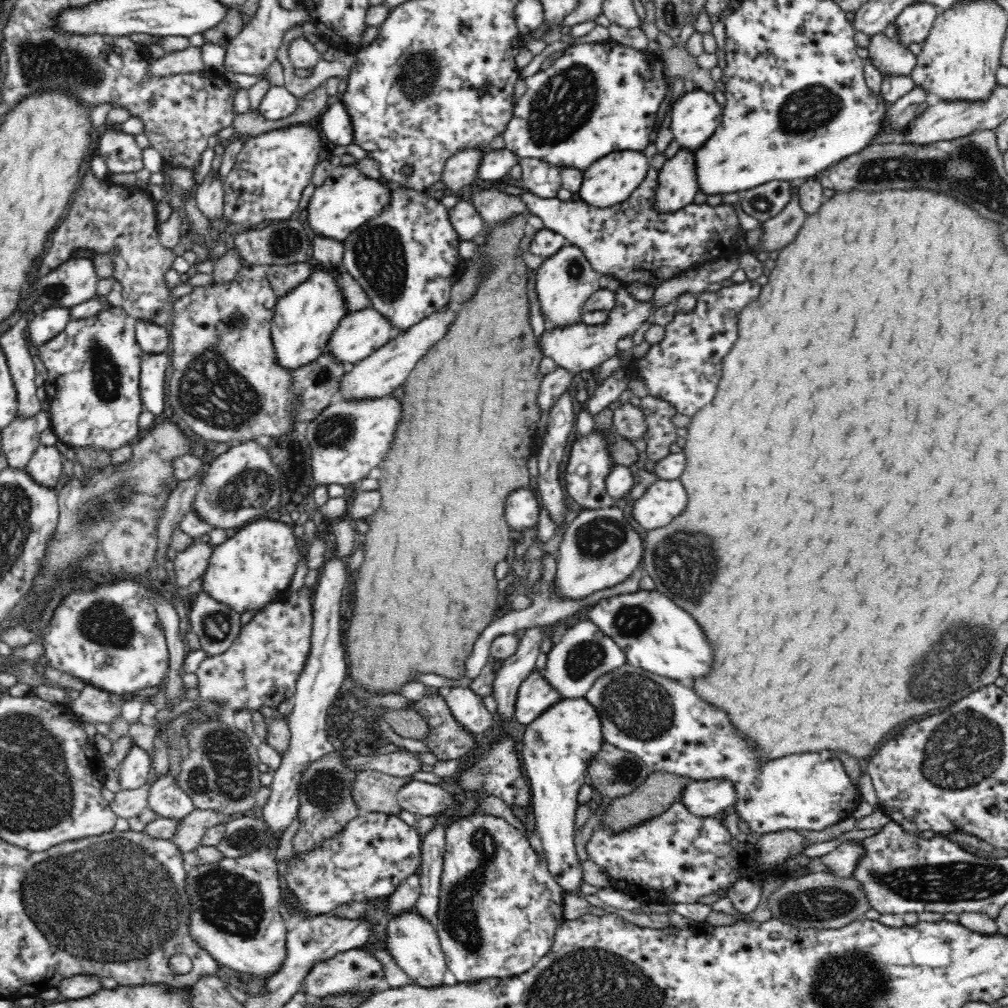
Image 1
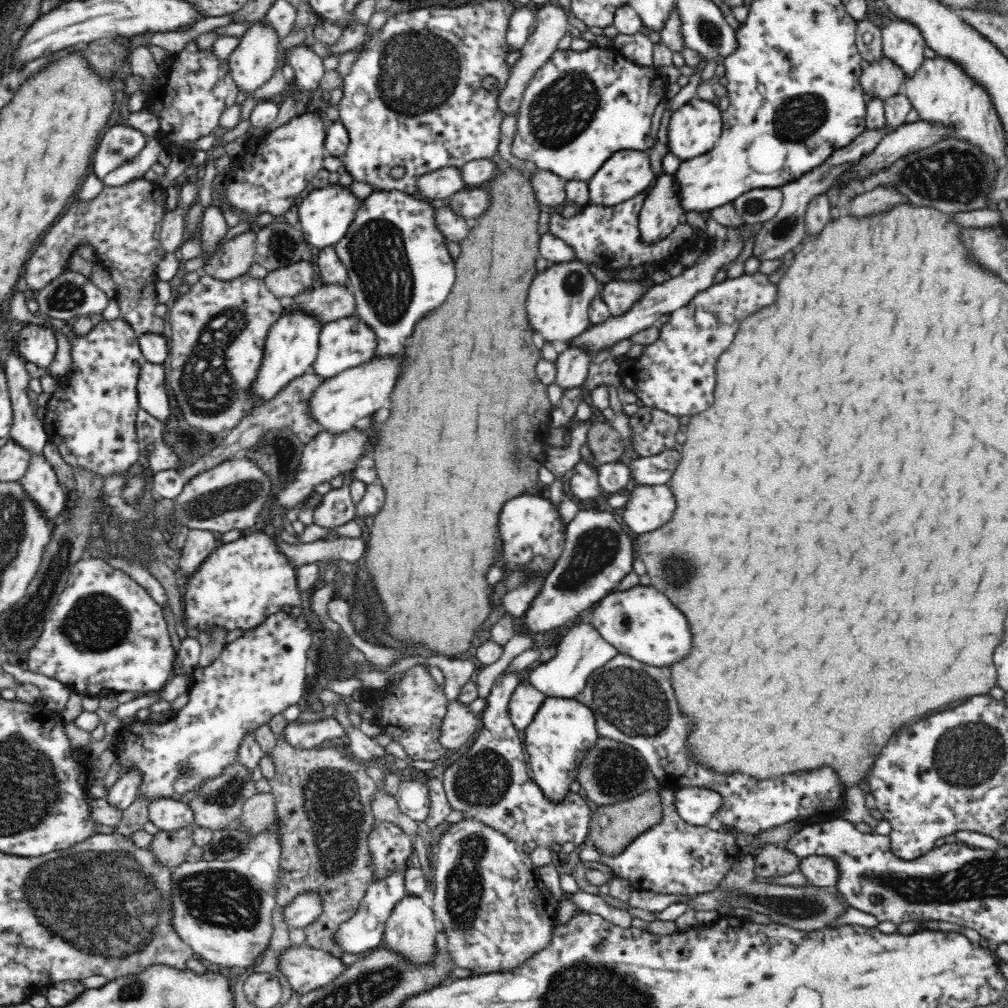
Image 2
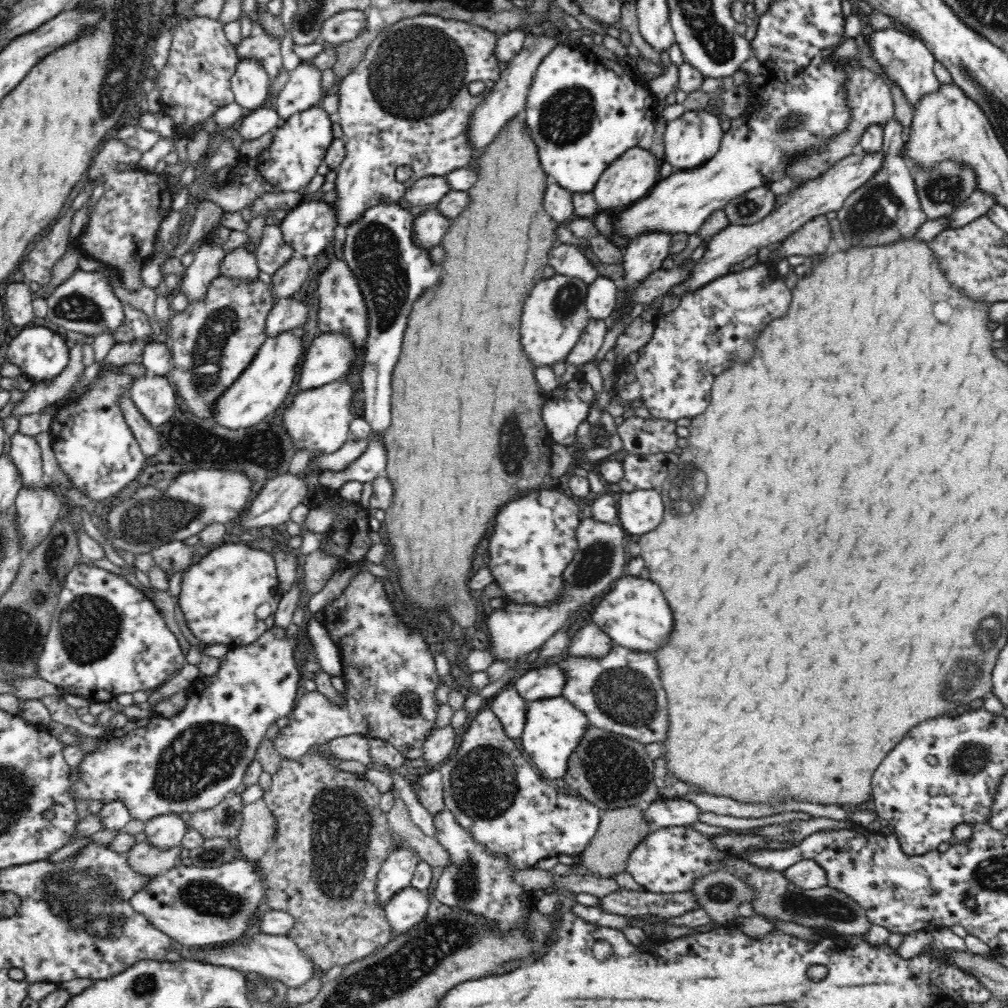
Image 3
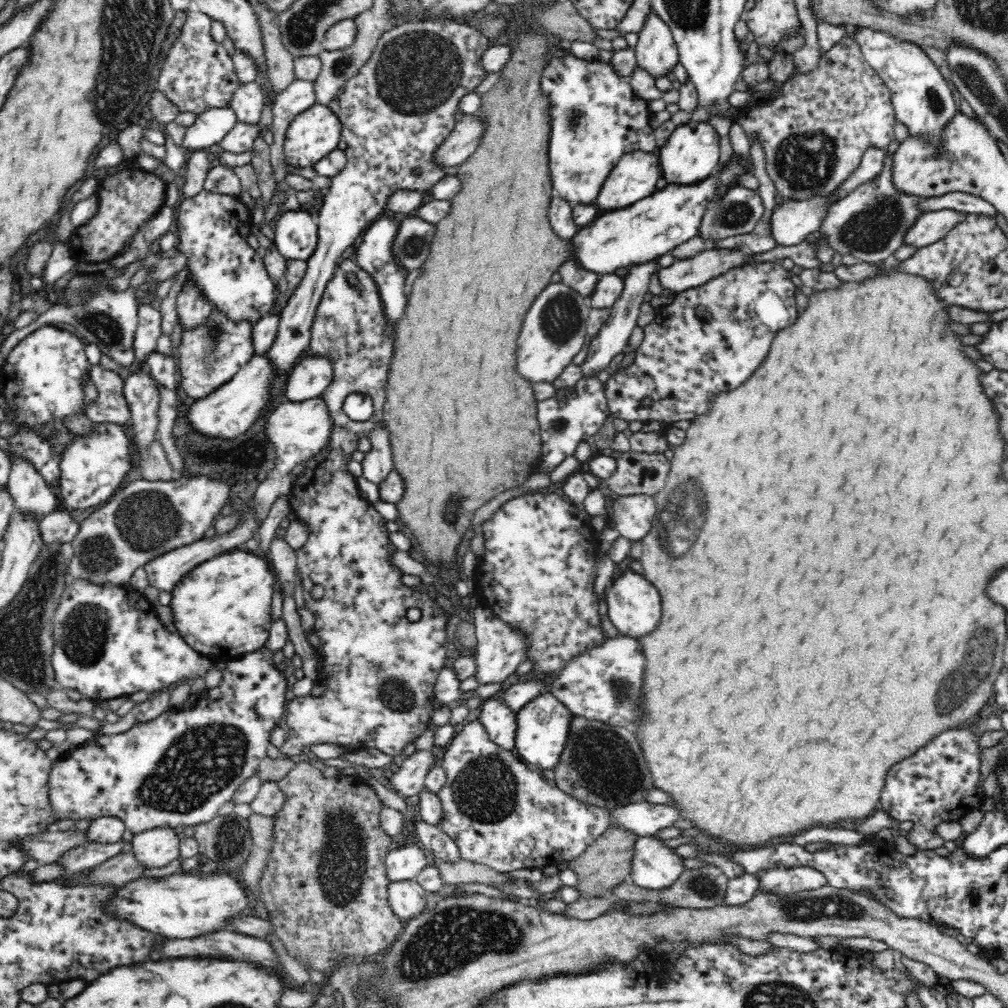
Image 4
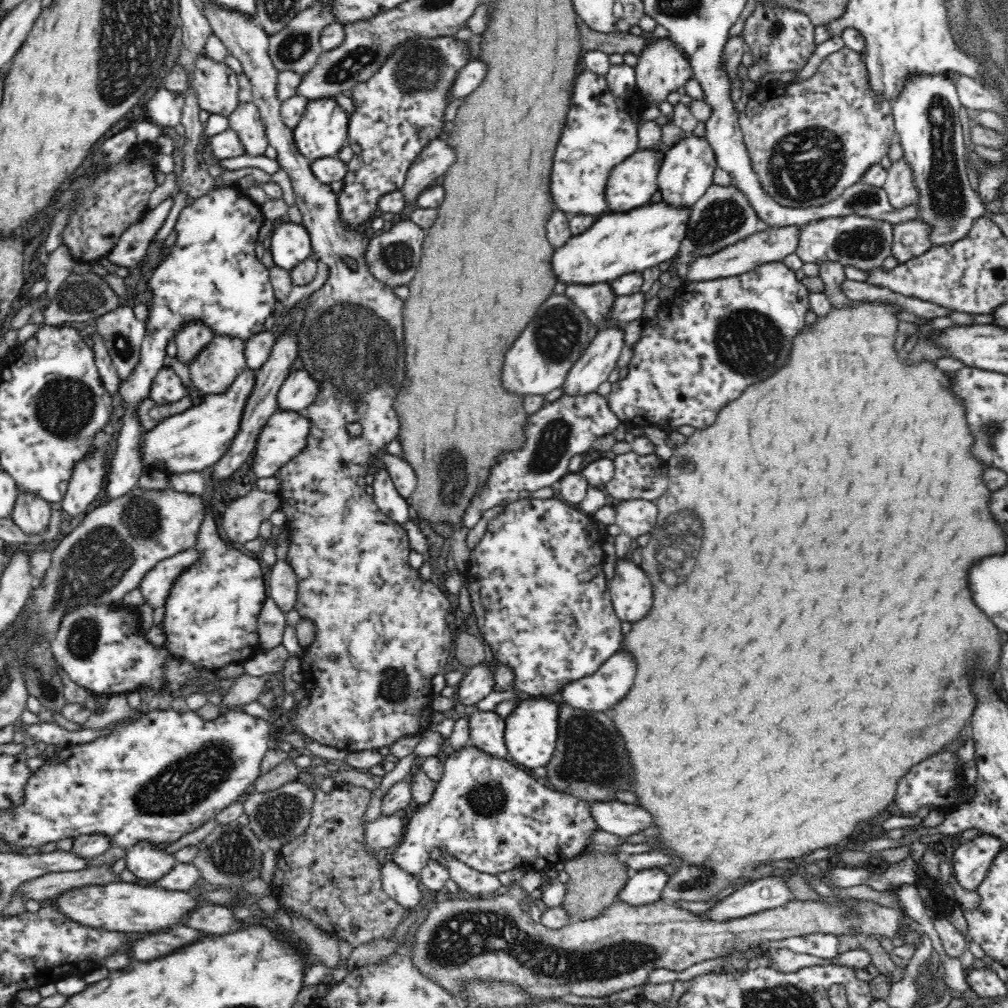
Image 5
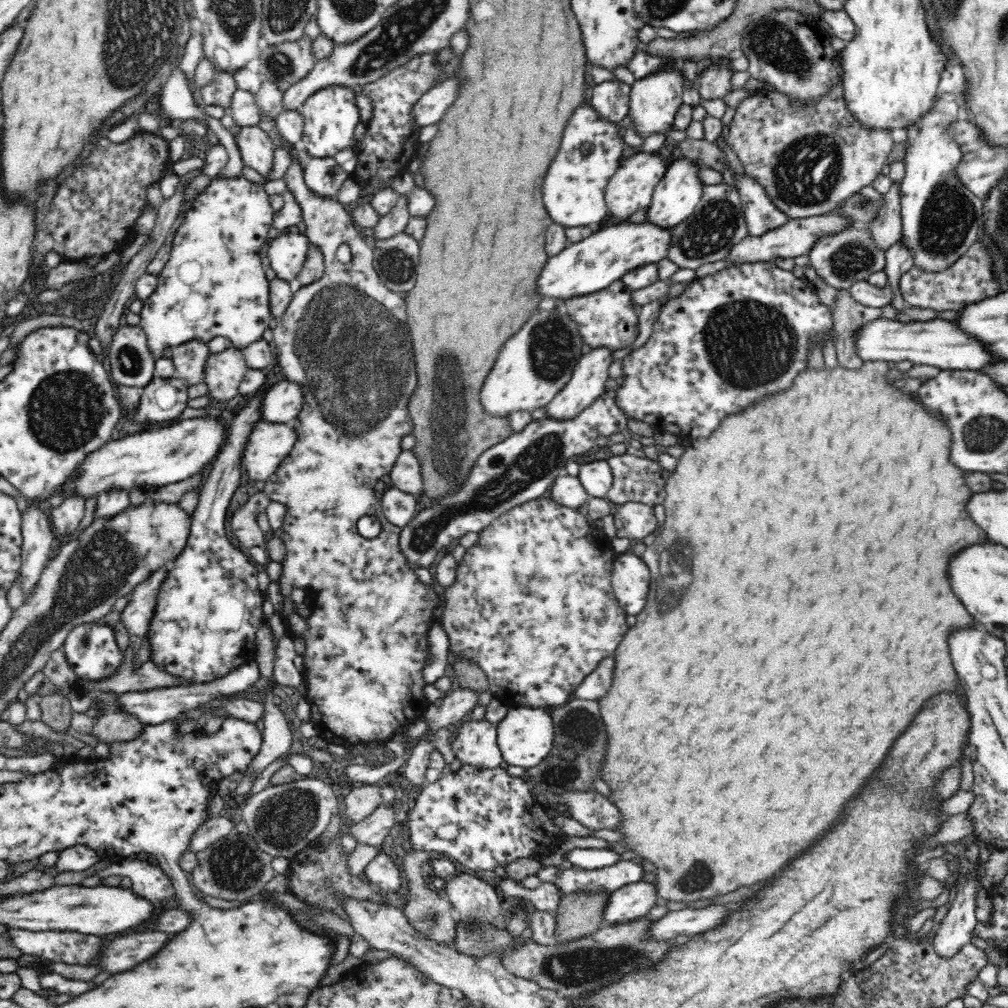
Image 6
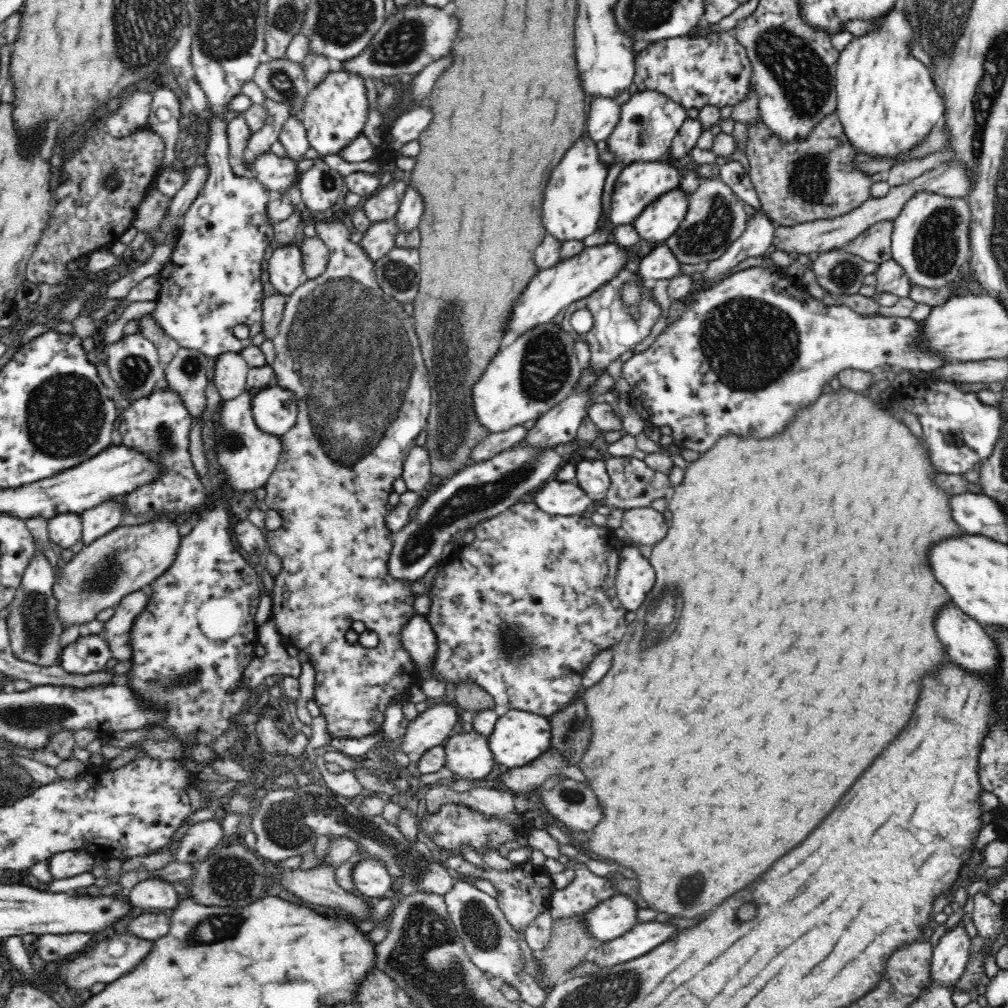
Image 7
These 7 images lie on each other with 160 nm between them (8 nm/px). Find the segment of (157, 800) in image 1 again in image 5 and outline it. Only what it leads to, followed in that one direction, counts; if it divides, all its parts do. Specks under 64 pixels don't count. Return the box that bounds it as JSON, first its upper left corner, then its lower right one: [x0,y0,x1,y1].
[125,843,177,886]

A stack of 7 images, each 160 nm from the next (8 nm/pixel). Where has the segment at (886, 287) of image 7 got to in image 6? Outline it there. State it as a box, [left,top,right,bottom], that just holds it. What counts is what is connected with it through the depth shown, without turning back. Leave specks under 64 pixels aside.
[883,243,913,308]

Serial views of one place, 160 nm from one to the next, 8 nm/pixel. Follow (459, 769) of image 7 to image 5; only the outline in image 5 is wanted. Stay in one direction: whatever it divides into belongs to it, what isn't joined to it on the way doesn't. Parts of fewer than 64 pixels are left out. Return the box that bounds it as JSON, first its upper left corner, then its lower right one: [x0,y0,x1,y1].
[468,711,507,759]

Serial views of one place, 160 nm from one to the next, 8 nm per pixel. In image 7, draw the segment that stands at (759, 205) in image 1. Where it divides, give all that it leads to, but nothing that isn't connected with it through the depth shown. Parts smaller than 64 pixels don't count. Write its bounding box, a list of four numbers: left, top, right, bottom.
[664,176,747,264]

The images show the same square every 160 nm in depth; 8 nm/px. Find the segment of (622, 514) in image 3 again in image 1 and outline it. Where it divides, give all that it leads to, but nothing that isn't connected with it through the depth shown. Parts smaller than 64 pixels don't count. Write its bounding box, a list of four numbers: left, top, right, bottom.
[631,478,688,531]

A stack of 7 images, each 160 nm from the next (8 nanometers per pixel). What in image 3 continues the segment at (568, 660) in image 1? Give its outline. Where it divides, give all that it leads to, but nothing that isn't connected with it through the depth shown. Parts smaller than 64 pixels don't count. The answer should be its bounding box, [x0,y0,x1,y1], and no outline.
[512,620,615,703]

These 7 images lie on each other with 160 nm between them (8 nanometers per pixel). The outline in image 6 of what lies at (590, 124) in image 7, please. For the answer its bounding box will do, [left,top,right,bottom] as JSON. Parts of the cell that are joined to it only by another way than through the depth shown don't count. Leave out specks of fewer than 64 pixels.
[590,80,631,124]

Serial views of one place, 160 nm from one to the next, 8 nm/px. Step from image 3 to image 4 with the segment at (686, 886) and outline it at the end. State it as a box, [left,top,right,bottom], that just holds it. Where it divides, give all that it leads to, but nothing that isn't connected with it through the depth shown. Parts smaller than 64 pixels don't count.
[629,837,686,890]

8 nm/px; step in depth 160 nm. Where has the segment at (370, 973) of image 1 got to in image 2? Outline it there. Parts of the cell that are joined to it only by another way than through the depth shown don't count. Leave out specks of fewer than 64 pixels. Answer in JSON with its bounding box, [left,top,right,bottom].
[277,944,344,994]

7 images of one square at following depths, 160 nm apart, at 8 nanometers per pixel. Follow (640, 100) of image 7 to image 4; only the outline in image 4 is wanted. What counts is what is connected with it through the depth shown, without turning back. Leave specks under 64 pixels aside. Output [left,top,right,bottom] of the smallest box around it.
[635,11,680,80]

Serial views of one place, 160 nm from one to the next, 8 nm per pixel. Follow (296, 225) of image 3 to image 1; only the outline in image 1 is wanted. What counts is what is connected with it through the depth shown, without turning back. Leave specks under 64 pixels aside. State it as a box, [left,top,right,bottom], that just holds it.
[306,165,391,241]

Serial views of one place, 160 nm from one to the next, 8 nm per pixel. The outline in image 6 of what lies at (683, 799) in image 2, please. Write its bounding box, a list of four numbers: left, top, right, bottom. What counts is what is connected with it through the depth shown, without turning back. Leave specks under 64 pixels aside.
[560,790,622,829]

